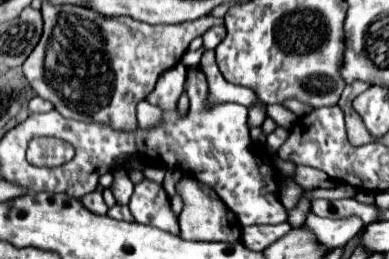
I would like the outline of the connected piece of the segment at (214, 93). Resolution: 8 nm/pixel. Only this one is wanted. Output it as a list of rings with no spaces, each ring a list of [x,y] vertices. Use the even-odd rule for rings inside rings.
[[[213,51],[203,53],[201,69],[207,75],[207,83],[209,83],[209,93],[207,93],[207,103],[209,105],[239,103],[239,105],[245,105],[245,107],[253,107],[253,105],[259,103],[257,95],[253,91],[249,91],[247,87],[225,83],[225,79],[221,77],[221,71],[217,69]]]

